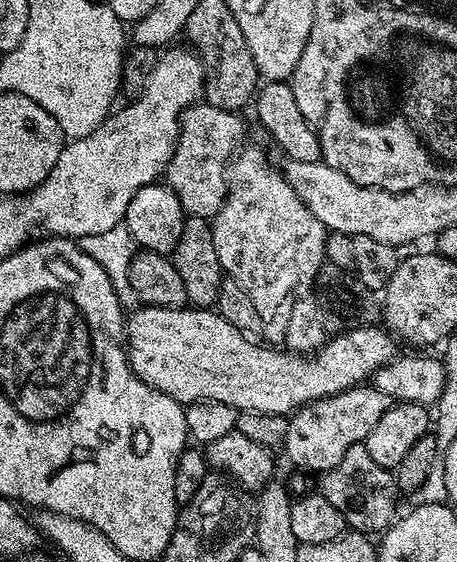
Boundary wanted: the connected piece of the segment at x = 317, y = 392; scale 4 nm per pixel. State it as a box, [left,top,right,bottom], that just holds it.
[124,305,396,415]

